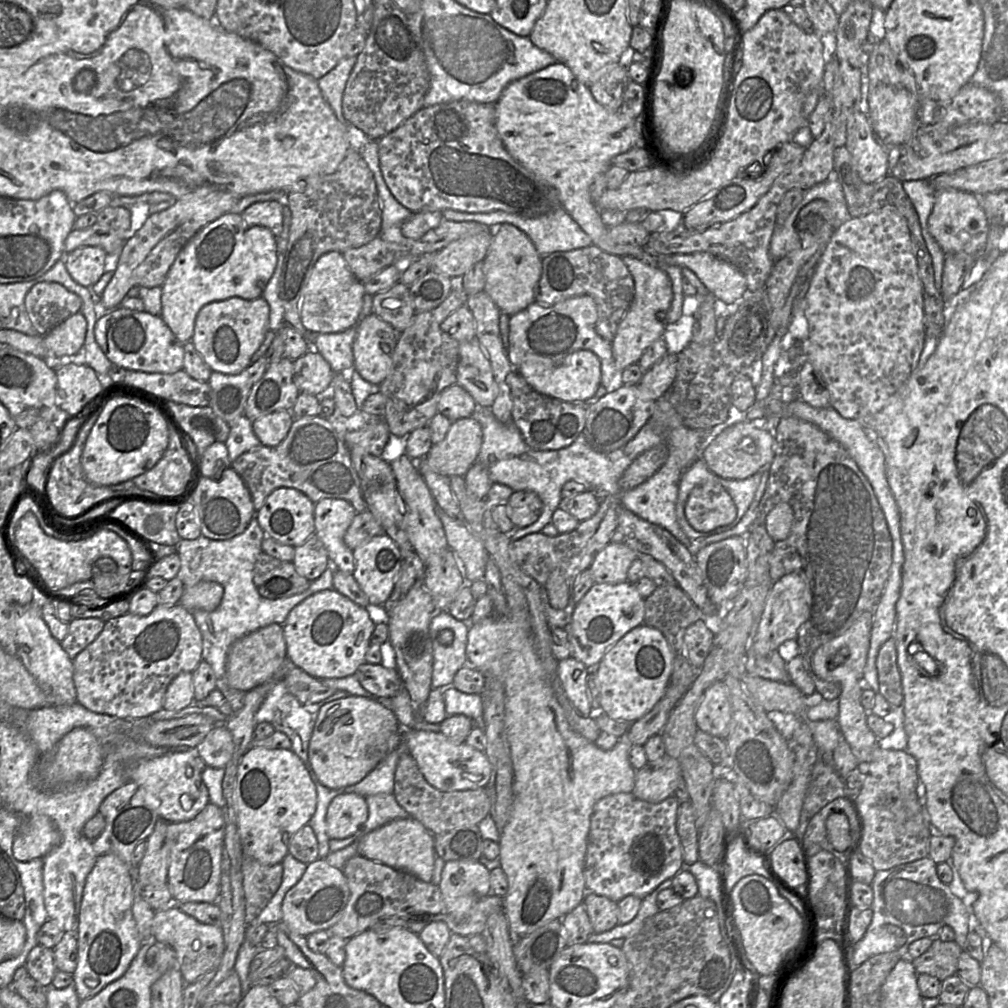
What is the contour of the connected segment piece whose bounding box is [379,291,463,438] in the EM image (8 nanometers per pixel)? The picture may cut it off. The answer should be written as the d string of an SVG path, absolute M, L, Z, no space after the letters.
M451 291L436 308L417 312L410 326L399 334L391 373L379 385L386 398L385 416L390 433L406 438L417 428L427 426L438 413L441 392L457 383L460 343L441 328L444 320L463 305L462 295Z

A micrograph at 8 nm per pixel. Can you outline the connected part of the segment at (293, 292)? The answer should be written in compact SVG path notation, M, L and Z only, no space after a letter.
M350 150L334 173L308 176L292 185L287 205L291 212L291 223L279 278L278 296L284 308L284 324L294 328L306 339L309 331L302 324L299 307L304 287L316 261L325 253L337 251L342 254L348 249L359 248L379 236L382 223L381 201L367 163L357 151Z

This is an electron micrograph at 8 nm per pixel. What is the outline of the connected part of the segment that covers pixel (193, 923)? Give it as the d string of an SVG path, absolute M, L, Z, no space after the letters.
M173 903L166 908L155 911L152 940L167 944L175 950L185 984L195 982L210 971L222 957L225 948L221 927L201 923L182 912Z

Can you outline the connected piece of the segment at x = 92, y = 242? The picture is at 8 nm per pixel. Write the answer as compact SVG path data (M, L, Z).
M96 223L88 229L72 230L65 240L64 252L66 255L77 248L95 246L107 254L116 255L121 252L124 243L125 239L119 237L114 230Z

